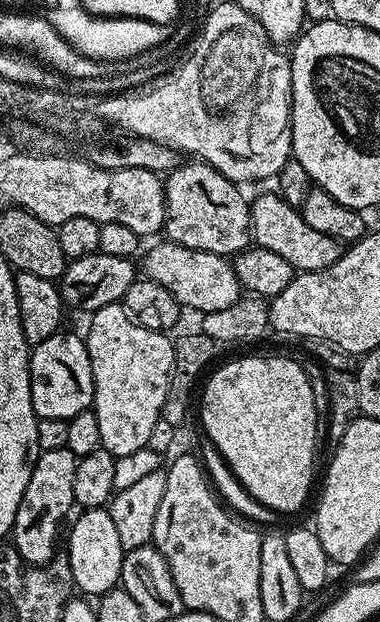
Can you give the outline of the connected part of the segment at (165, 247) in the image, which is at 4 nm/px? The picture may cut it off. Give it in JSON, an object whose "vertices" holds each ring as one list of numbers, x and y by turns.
{"vertices":[[161,240,158,246,146,249,144,277,155,280,175,296,182,307,198,310,204,316,211,312,219,312,223,308,231,308,242,297,243,291,237,273,233,270,232,261,226,255,212,254,202,250,183,248,168,240]]}

